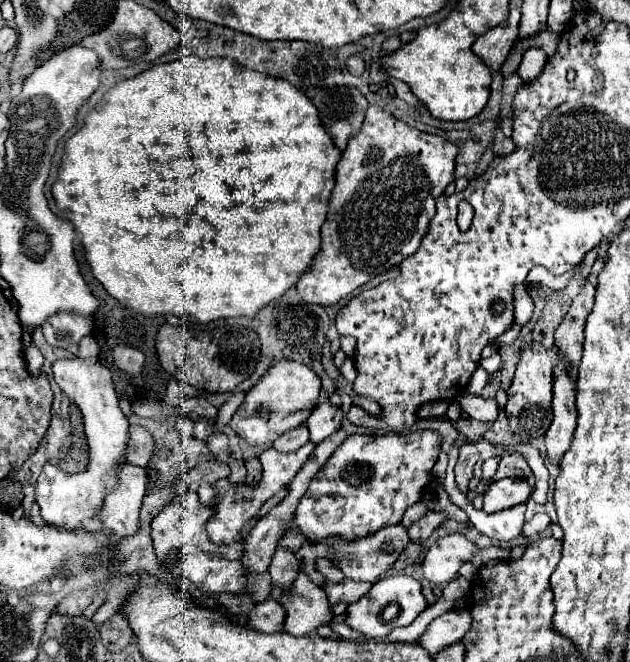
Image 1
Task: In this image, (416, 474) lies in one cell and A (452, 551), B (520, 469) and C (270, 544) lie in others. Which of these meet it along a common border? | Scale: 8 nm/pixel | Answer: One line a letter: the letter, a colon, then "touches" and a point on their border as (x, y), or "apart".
A: apart
B: apart
C: touches (312, 479)

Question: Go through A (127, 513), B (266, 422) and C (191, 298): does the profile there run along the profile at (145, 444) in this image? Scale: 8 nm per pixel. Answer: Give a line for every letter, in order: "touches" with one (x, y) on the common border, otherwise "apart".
A: touches (135, 465)
B: apart
C: apart

